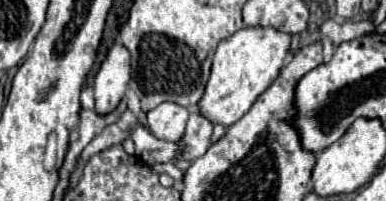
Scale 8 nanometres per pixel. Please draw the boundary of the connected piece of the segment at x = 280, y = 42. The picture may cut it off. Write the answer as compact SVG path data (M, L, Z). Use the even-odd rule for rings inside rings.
M244 27L232 37L220 41L212 61L212 73L204 97L200 99L202 115L212 123L230 127L244 113L248 113L258 95L262 95L278 77L284 65L284 57L290 51L290 41L290 33L282 33L274 27Z

